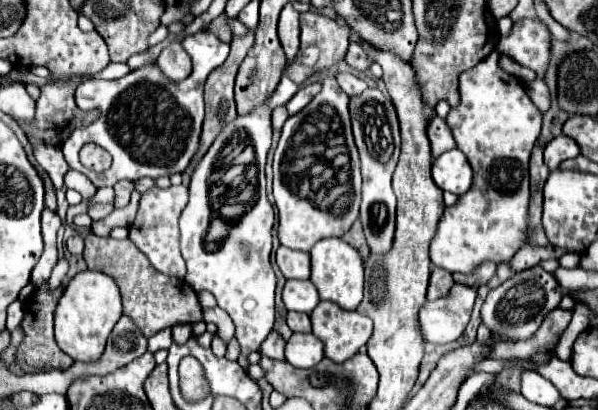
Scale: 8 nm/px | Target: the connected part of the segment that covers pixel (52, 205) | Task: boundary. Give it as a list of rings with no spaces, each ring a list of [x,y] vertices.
[[[41,173],[41,177],[43,177],[43,181],[45,181],[45,205],[49,207],[49,209],[57,209],[57,201],[55,201],[55,189],[53,189],[53,185],[49,183],[49,177],[45,175],[45,173]]]

